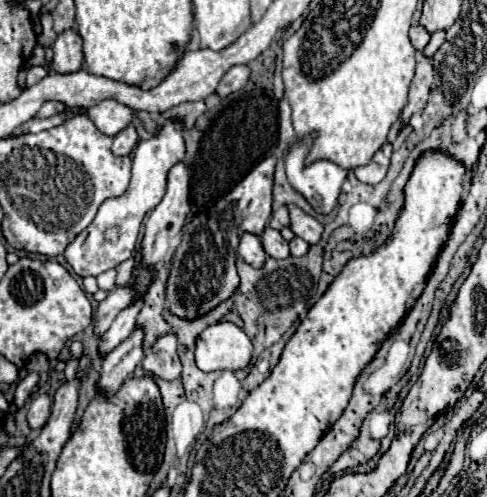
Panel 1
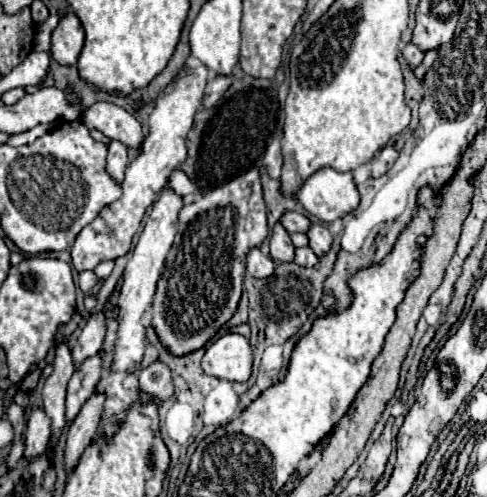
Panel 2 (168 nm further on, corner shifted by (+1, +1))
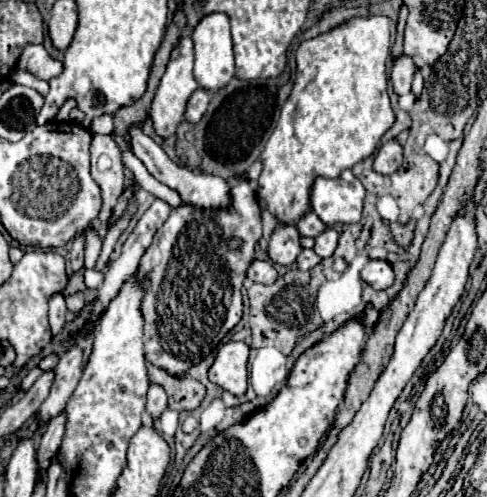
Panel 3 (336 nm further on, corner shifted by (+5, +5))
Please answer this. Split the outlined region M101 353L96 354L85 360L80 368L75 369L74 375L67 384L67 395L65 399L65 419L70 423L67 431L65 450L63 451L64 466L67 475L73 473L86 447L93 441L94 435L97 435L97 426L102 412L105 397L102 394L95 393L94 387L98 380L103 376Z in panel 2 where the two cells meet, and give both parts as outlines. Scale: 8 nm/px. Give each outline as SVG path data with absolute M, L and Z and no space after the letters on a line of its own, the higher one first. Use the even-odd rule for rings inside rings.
M101 353L85 360L80 368L75 369L74 375L67 384L67 395L65 399L66 423L72 423L89 401L90 396L95 393L94 387L103 376Z
M93 393L89 401L85 402L76 419L70 423L63 451L67 475L73 473L82 454L86 451L86 447L93 441L94 435L97 435L103 402L105 402L105 397L102 394Z

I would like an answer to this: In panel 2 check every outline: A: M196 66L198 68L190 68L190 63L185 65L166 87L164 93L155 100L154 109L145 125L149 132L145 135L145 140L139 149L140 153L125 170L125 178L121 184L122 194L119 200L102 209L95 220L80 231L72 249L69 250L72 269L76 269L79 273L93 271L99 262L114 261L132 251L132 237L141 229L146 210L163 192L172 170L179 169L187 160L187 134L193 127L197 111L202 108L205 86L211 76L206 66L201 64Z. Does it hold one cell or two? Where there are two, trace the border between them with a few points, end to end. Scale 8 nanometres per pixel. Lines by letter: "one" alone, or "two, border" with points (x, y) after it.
A: one

